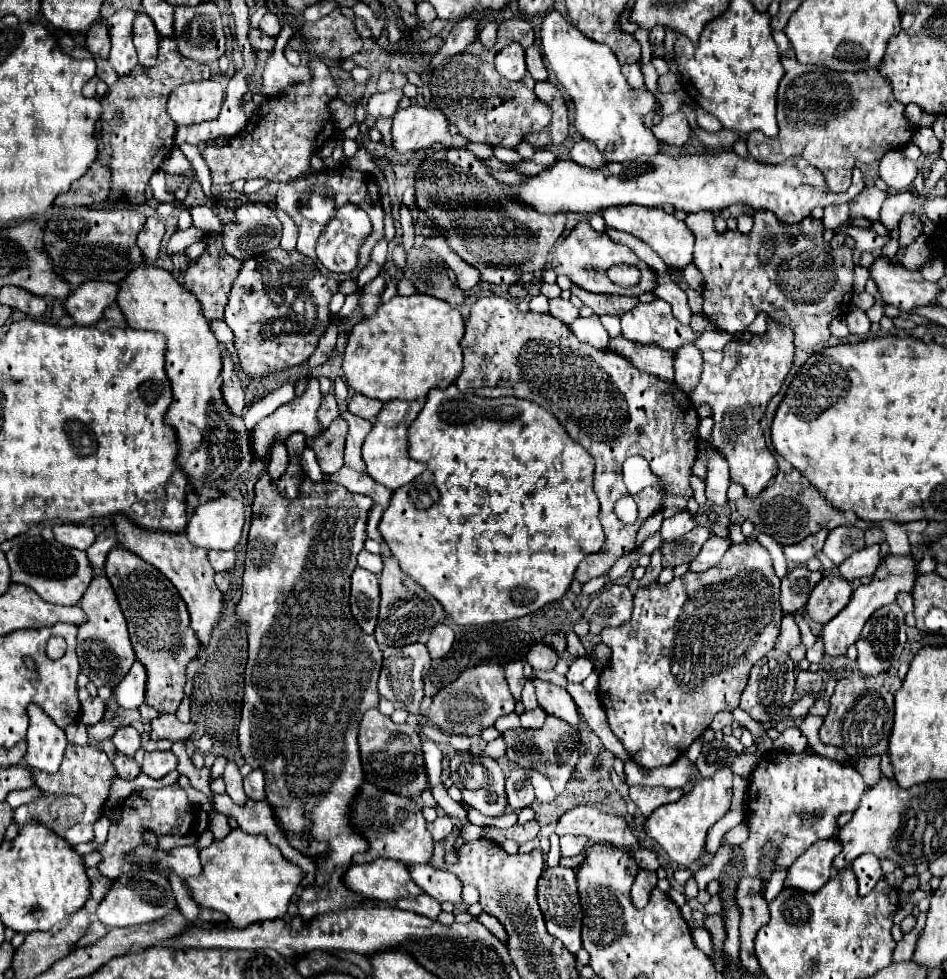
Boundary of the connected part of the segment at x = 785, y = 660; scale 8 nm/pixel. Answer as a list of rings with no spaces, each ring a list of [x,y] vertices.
[[[773,650],[767,652],[753,668],[749,674],[749,682],[747,688],[741,696],[741,704],[739,708],[745,710],[753,720],[763,722],[763,724],[771,724],[777,722],[783,714],[785,708],[789,708],[791,696],[793,696],[793,688],[795,688],[795,674],[793,674],[795,666],[793,660],[789,658],[789,654],[781,652],[781,650]]]

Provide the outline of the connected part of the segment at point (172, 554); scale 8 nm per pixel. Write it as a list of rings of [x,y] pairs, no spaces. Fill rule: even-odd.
[[[115,516],[115,530],[121,546],[129,548],[137,556],[141,556],[145,562],[153,564],[157,570],[161,570],[173,586],[179,590],[181,598],[187,604],[189,616],[191,616],[191,628],[199,640],[201,646],[207,646],[211,642],[213,628],[217,626],[221,612],[223,612],[223,594],[217,590],[213,578],[215,570],[211,568],[207,560],[207,552],[193,546],[185,534],[165,534],[165,532],[145,532],[143,528],[135,528],[133,522],[127,520],[127,516]]]

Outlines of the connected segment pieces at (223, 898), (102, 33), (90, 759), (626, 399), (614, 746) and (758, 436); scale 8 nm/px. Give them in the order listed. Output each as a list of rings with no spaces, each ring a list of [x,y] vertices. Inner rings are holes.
[[[231,830],[221,842],[213,842],[199,852],[203,872],[197,878],[189,878],[187,884],[193,890],[197,904],[227,914],[233,928],[247,928],[249,924],[275,920],[287,914],[287,904],[295,894],[305,872],[283,858],[277,846],[269,844],[265,836],[253,836],[239,830]]]
[[[97,22],[97,24],[93,24],[93,28],[89,28],[85,46],[95,60],[109,56],[109,34],[107,34],[107,28],[103,22]]]
[[[67,744],[65,760],[63,760],[59,772],[55,772],[53,776],[49,776],[45,772],[33,772],[33,778],[37,780],[37,786],[43,790],[43,796],[31,804],[19,806],[13,814],[13,822],[17,824],[17,828],[23,828],[29,822],[39,822],[39,824],[51,828],[53,832],[57,832],[69,844],[91,842],[93,840],[93,824],[101,816],[99,812],[107,800],[109,784],[115,776],[117,776],[117,772],[115,772],[111,760],[99,746]],[[61,796],[63,796],[63,804],[65,804],[65,826],[57,826],[51,818],[51,804],[53,804],[53,800],[57,800]]]
[[[501,296],[479,298],[471,306],[471,314],[465,320],[465,336],[461,340],[461,350],[465,360],[463,360],[463,370],[455,380],[461,392],[473,390],[473,394],[487,398],[517,396],[531,400],[541,408],[549,410],[561,422],[567,434],[595,458],[595,494],[601,502],[599,520],[605,530],[605,544],[597,554],[587,556],[575,570],[575,578],[581,584],[609,572],[613,562],[633,548],[639,526],[661,508],[661,496],[659,496],[661,488],[667,488],[669,492],[681,494],[685,498],[693,496],[693,490],[689,486],[689,476],[699,442],[697,438],[699,414],[695,406],[691,406],[691,400],[675,384],[665,384],[655,376],[639,372],[621,354],[613,354],[611,350],[597,350],[591,344],[579,342],[569,330],[569,326],[565,326],[559,318],[549,318],[549,314],[537,314],[537,312],[519,312],[515,298],[501,298]],[[633,454],[647,458],[651,472],[661,478],[663,486],[661,488],[651,486],[633,496],[639,506],[639,518],[633,526],[625,526],[613,514],[613,504],[627,494],[621,466],[625,458]]]
[[[567,682],[567,692],[573,696],[575,704],[585,724],[601,738],[603,746],[607,750],[611,750],[617,758],[621,758],[623,762],[629,760],[629,754],[623,754],[623,746],[621,742],[617,740],[617,736],[611,732],[609,724],[607,724],[607,714],[605,714],[605,708],[601,706],[601,700],[596,692],[587,692],[581,684],[575,684]]]
[[[767,318],[767,332],[763,336],[753,336],[749,342],[731,341],[723,348],[723,354],[719,366],[703,366],[701,382],[693,390],[691,400],[711,406],[715,420],[711,442],[727,458],[731,480],[739,482],[749,498],[755,498],[777,474],[777,462],[765,444],[759,420],[791,370],[793,330]]]

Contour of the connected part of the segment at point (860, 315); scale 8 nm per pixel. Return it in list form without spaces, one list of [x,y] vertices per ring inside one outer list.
[[[855,306],[849,308],[849,312],[845,314],[845,320],[847,320],[847,326],[849,326],[851,334],[865,334],[865,332],[869,332],[871,322],[869,322],[867,314],[861,308],[855,308]]]

